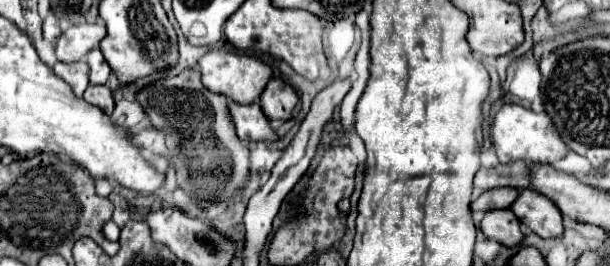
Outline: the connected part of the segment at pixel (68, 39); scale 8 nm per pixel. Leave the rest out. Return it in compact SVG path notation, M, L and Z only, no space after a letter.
M85 23L69 27L55 45L55 57L57 61L81 61L89 49L99 45L99 41L105 37L105 25L103 23Z

